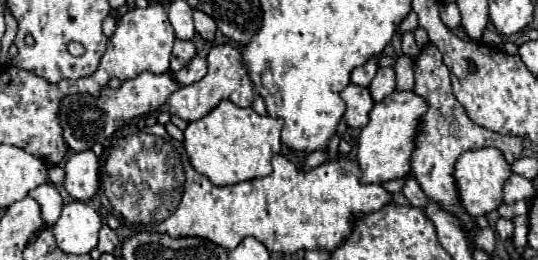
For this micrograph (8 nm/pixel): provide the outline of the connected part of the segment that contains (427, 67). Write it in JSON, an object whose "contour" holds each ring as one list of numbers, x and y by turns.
{"contour":[[428,44,420,56,414,62,414,78,416,86,414,92,428,100,430,108,424,116,422,132,416,138,416,150,412,154,412,176,418,180,424,194,444,210,448,210,452,216,456,216,466,230,478,230,476,220,470,220,470,214,462,208,459,202,459,193,453,177,456,158,466,150,476,150,484,146,496,146,504,152,506,160,512,164,522,154,522,138,520,136,504,136,486,128,480,128,474,124,464,106,454,98,452,84,450,84,450,70,442,62,442,54,434,44]]}

